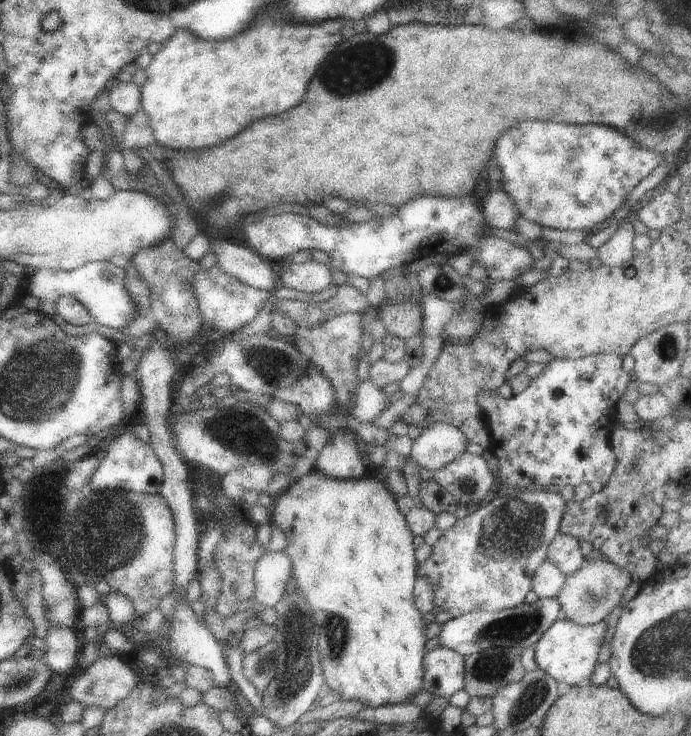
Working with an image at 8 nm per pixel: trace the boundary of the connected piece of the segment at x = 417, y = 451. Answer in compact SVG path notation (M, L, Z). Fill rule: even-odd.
M434 423L422 430L419 436L410 443L410 456L418 466L432 471L444 468L452 460L466 451L469 442L464 433L448 423Z

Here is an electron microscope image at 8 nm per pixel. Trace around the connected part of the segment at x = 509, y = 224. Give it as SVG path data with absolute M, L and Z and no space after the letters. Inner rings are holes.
M504 189L490 192L490 196L480 205L480 210L486 218L486 224L494 229L512 230L516 226L516 220L522 217Z

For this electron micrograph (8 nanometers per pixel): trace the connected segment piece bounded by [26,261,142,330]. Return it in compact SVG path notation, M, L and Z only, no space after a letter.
M92 261L71 271L50 269L27 269L27 289L38 299L37 311L40 314L51 315L61 296L74 298L80 302L96 322L116 330L130 326L134 320L142 316L140 308L136 306L132 294L126 288L126 272L111 261Z

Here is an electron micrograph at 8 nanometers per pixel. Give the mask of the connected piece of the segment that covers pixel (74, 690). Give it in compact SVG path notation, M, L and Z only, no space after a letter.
M111 655L100 656L67 688L73 701L108 710L126 698L138 682L130 665L118 655Z

